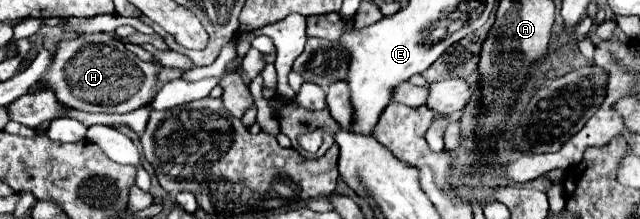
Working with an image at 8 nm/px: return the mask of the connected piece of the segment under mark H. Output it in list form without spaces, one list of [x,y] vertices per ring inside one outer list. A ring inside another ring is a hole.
[[[84,34],[72,40],[62,40],[56,46],[52,64],[42,76],[42,84],[44,88],[54,90],[54,96],[66,108],[124,114],[152,102],[158,70],[158,64],[138,60],[136,54],[132,54],[120,40],[112,38],[110,34]]]

